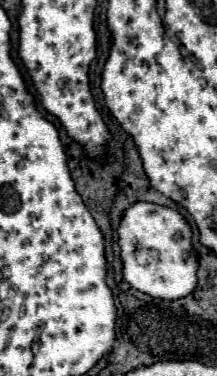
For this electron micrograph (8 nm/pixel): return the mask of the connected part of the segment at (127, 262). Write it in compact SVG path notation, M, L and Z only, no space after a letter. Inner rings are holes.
M136 202L126 210L118 236L124 280L132 288L162 300L178 300L194 292L198 284L198 260L188 260L192 254L192 228L178 210L152 202Z

